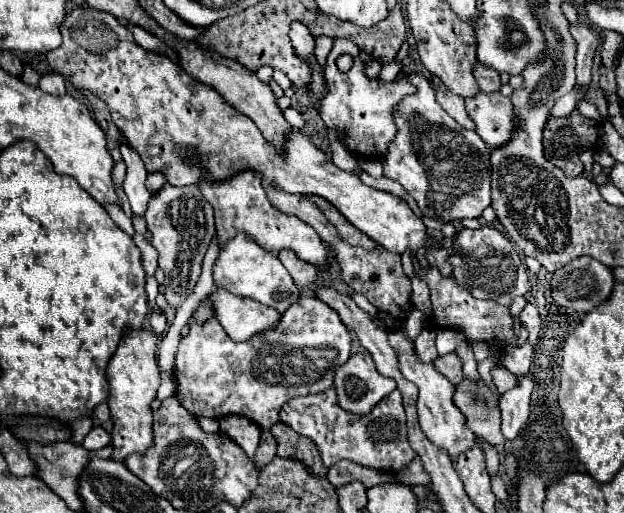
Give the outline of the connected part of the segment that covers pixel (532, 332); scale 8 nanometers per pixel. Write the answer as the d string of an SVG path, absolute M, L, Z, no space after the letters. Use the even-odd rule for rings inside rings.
M526 303L526 307L518 315L518 321L522 325L526 325L526 329L528 329L528 343L534 345L538 341L538 329L542 329L542 317L540 317L538 309L532 303Z

